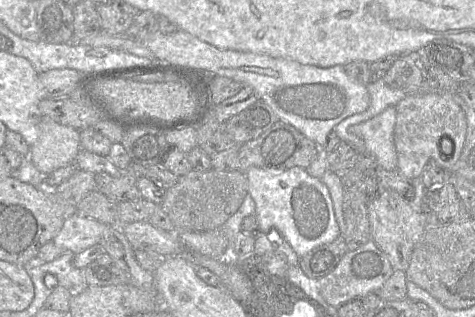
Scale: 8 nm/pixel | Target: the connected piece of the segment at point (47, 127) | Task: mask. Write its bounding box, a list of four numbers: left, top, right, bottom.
[28,116,80,174]

